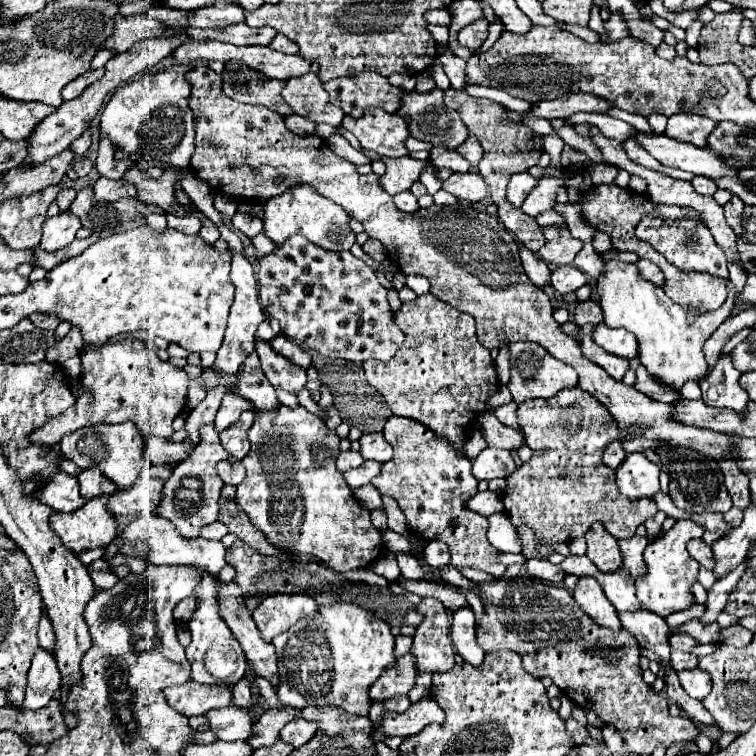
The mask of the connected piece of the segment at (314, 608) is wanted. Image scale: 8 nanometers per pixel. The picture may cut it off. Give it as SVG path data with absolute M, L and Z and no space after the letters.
M300 593L266 595L252 611L252 619L256 621L264 641L272 641L276 635L288 631L300 619L314 617L318 617L318 603L310 595Z

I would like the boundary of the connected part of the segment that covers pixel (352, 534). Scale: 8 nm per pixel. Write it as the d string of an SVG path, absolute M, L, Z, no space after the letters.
M280 407L280 411L274 415L256 415L254 425L248 431L248 439L250 453L242 459L246 477L238 485L234 501L276 549L280 549L286 557L316 557L326 567L340 573L360 567L364 569L378 557L378 551L383 549L382 533L372 527L370 511L354 501L348 483L336 471L334 463L340 453L340 437L336 435L336 431L330 431L322 419L308 413L304 407Z

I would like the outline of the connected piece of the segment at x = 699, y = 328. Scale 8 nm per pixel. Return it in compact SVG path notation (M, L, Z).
M608 261L606 273L598 279L598 295L604 311L604 323L612 329L624 327L636 335L638 341L638 361L646 371L662 385L668 385L674 391L680 391L686 381L702 381L706 375L706 359L702 353L704 341L724 323L734 307L736 289L732 281L726 281L728 299L716 311L700 315L692 325L686 321L686 307L676 305L666 297L660 285L654 285L638 275L638 269L632 263Z

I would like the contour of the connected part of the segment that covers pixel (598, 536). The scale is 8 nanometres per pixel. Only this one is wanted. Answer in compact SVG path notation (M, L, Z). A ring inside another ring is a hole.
M594 523L584 535L584 539L588 543L586 557L600 571L616 571L622 565L622 555L616 539L600 523Z

